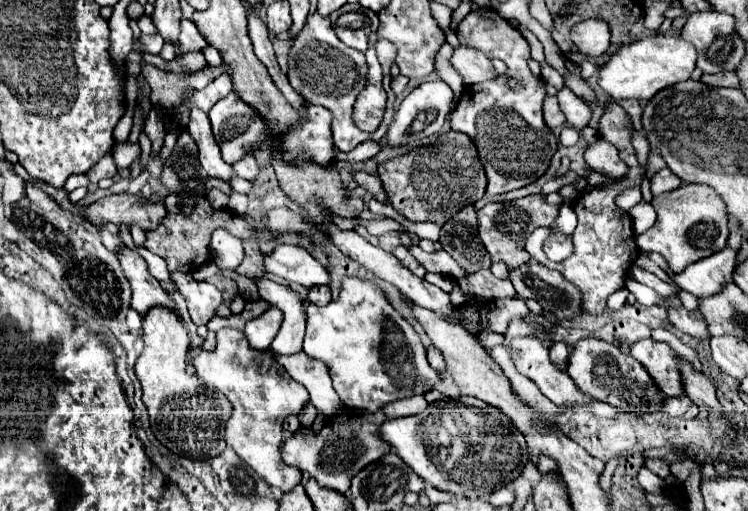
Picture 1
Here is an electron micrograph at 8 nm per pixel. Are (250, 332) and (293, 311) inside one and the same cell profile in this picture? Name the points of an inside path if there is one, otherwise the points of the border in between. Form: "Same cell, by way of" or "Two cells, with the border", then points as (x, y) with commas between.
Two cells, with the border (269, 350), (283, 321), (283, 314), (281, 314), (280, 309), (271, 306)

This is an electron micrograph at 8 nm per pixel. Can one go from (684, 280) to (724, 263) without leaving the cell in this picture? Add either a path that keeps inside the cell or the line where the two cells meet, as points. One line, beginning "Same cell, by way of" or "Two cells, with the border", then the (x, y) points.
Same cell, by way of (704, 268)

